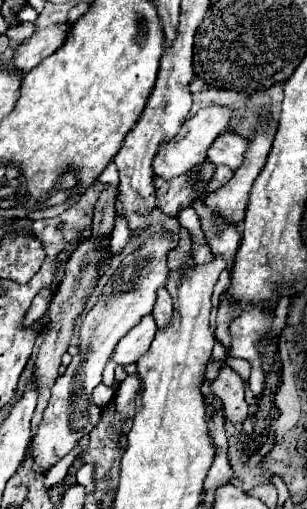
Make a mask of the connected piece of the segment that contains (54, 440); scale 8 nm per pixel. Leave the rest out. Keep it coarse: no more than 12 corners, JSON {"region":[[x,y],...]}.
{"region":[[169,236],[125,256],[81,322],[29,454],[45,474],[89,434],[117,342],[167,284]]}

